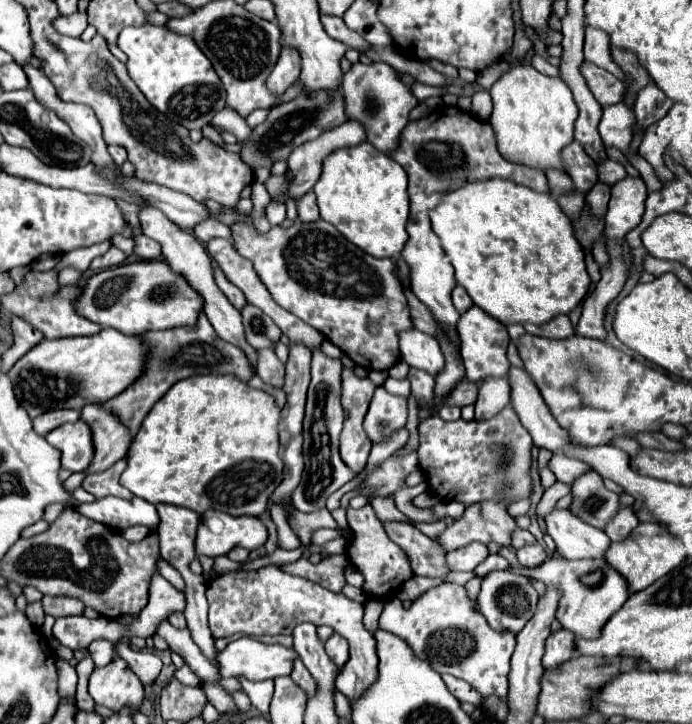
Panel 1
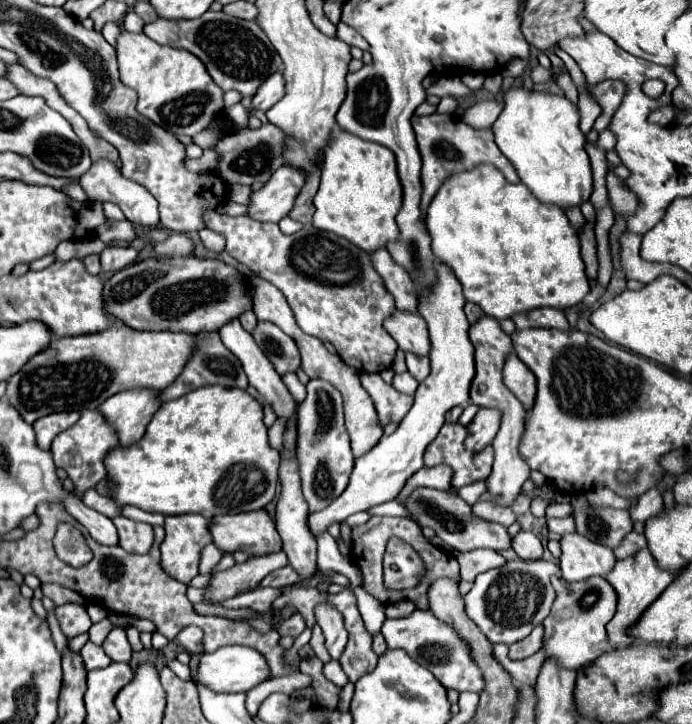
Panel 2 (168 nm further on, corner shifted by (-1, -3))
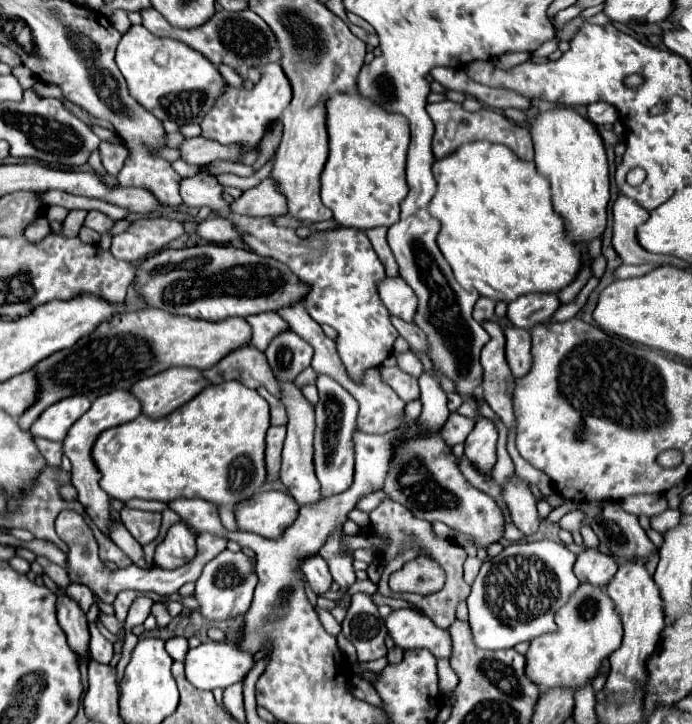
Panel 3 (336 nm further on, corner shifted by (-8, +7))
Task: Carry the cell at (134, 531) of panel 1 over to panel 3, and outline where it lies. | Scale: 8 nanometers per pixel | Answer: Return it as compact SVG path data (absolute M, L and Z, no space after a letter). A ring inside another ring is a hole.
M123 508L123 524L133 534L133 538L145 546L151 540L157 538L159 526L161 526L161 514L159 512L143 512L143 510L131 510Z

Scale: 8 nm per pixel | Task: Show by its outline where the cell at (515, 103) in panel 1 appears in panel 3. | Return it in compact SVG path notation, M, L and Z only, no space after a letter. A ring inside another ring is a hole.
M563 104L535 114L535 118L527 122L527 130L535 148L535 168L539 174L545 174L551 184L553 208L565 218L569 238L577 244L603 234L609 204L609 162L599 130L587 118Z

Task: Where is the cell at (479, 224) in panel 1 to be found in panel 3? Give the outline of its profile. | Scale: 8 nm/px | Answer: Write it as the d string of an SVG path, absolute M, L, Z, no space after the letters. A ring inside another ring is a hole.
M471 142L471 144L463 144L457 152L453 152L453 156L447 156L443 160L435 160L433 176L437 180L437 192L435 192L435 196L433 196L433 200L429 204L429 212L431 212L433 218L437 218L441 222L441 232L437 236L437 244L439 244L441 252L443 252L445 260L451 264L457 282L465 290L475 290L479 296L487 296L487 298L491 298L495 302L513 302L519 296L531 294L531 292L559 292L577 278L577 272L581 268L581 252L575 248L575 244L571 244L571 240L567 240L567 228L563 224L565 220L553 210L547 178L535 170L533 162L523 162L523 160L515 158L513 152L507 146L501 146L501 144Z

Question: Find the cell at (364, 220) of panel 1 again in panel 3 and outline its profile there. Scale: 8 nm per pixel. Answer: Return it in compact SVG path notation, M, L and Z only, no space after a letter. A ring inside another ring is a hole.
M335 94L327 102L327 130L329 130L329 160L321 174L321 200L333 212L333 218L341 226L357 230L369 230L379 226L393 226L399 220L399 204L407 196L405 182L405 154L409 144L407 120L383 112L383 108L371 104L371 100L359 94Z

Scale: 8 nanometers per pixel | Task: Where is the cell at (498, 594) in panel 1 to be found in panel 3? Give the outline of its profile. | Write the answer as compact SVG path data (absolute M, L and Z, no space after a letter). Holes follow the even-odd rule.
M551 540L515 542L503 548L503 552L497 554L495 558L485 560L479 576L471 586L471 594L467 596L469 624L475 634L475 644L479 644L479 648L485 650L513 648L517 642L527 642L533 640L535 636L541 636L543 632L553 632L555 612L569 600L571 592L575 592L575 588L579 586L579 580L573 574L573 562L575 554L569 552L567 546Z

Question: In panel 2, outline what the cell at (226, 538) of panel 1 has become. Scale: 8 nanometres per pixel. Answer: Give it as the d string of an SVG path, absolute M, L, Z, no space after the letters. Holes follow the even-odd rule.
M254 510L248 514L224 514L216 516L210 526L214 544L222 552L248 552L272 554L282 548L274 520L266 510Z

